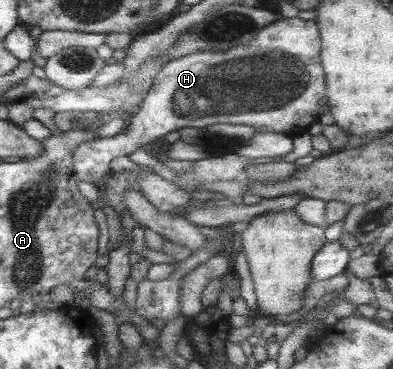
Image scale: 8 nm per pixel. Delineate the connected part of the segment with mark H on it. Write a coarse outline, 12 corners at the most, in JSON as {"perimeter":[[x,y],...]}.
{"perimeter":[[313,20],[163,64],[115,136],[72,151],[109,162],[181,127],[295,135],[326,117]]}

